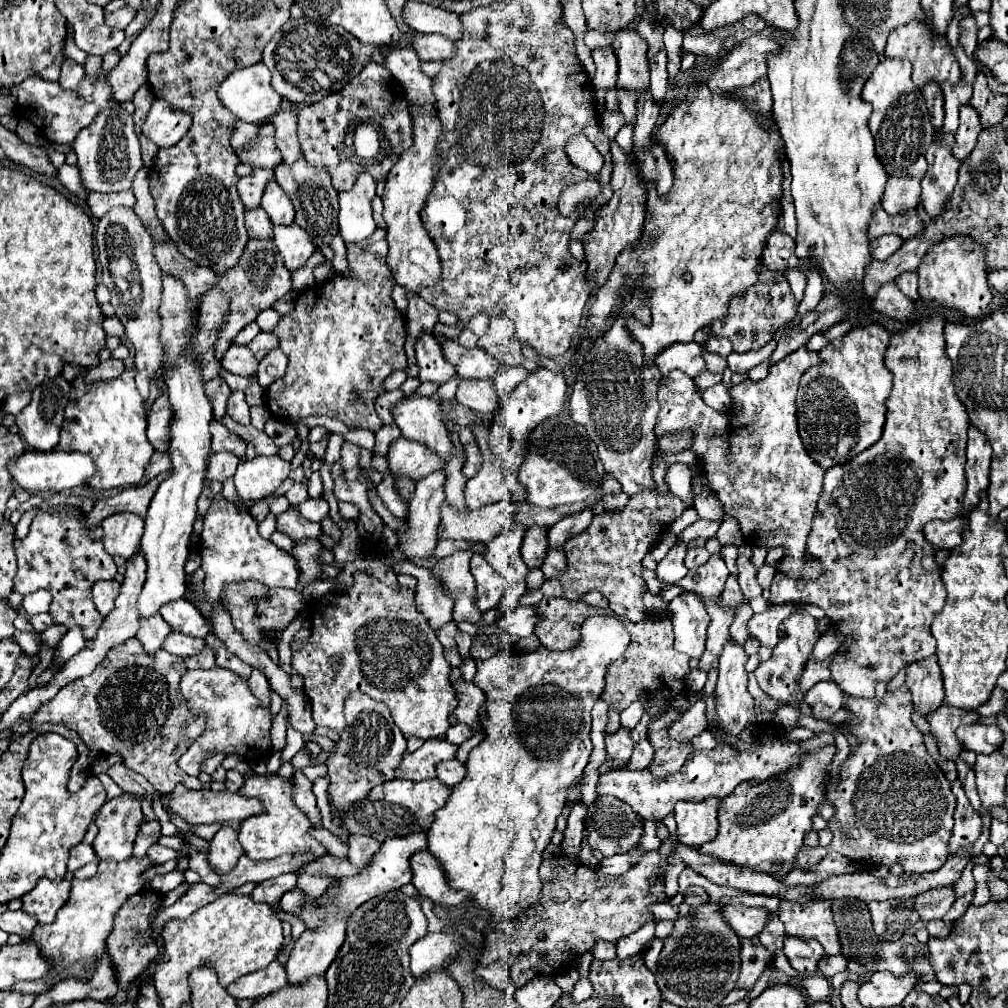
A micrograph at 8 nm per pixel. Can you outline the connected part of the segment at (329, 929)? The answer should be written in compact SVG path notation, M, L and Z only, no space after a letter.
M330 915L328 925L316 931L304 931L292 947L286 963L288 985L302 985L312 977L322 977L342 947L346 937L346 917Z

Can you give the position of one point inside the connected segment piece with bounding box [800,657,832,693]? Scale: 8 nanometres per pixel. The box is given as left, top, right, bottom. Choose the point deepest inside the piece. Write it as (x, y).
(813, 672)

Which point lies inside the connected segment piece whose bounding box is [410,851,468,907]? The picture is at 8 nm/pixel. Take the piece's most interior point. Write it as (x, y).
(427, 877)

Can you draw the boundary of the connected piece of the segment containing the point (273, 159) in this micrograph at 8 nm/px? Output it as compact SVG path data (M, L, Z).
M270 121L264 123L260 127L258 137L250 145L246 145L242 151L238 151L240 161L252 163L256 167L268 167L268 169L278 167L282 163L282 155L274 143L274 133L276 133L276 127L272 127Z

